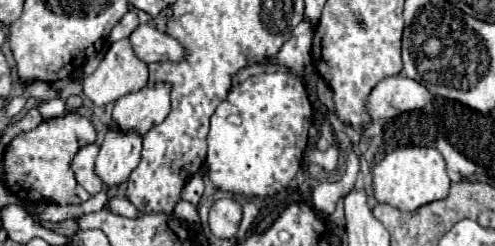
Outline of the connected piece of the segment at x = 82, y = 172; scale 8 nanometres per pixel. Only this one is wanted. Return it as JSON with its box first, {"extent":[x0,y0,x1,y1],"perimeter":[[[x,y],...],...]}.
{"extent":[71,145,105,197],"perimeter":[[[85,145],[73,159],[71,167],[73,167],[73,173],[75,173],[75,179],[77,183],[93,197],[97,195],[105,183],[99,179],[99,175],[95,173],[95,157],[99,153],[99,147],[97,145]]]}

